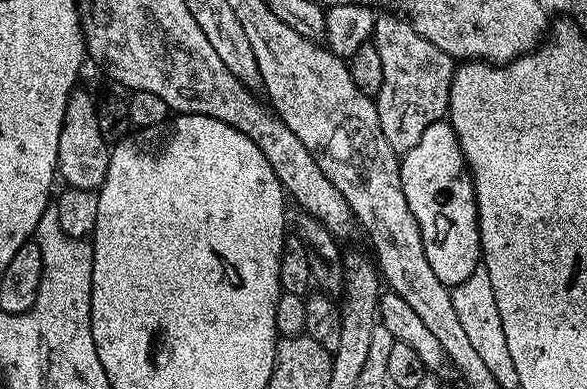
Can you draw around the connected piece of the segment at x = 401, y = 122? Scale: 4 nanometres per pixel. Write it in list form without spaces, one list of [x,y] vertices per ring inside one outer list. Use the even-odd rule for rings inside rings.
[[[379,16],[374,23],[372,42],[380,53],[383,67],[383,83],[380,84],[380,89],[376,94],[380,131],[384,131],[384,139],[388,139],[395,153],[405,155],[412,147],[416,147],[420,135],[424,135],[424,131],[428,131],[432,123],[443,120],[447,116],[456,61],[444,51],[440,51],[436,43],[428,43],[428,39],[424,39],[424,35],[417,33],[410,26],[409,21],[401,16],[398,17]]]

